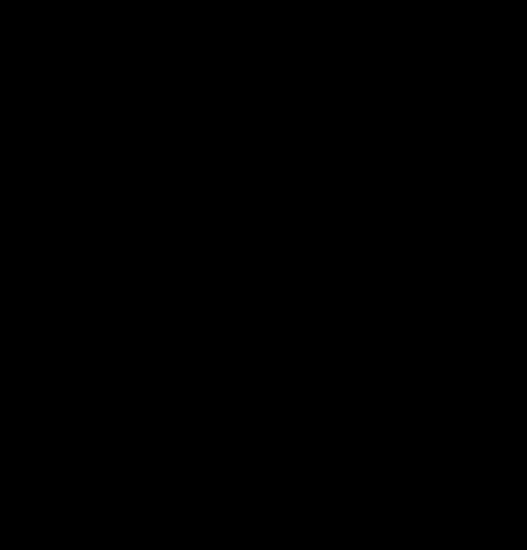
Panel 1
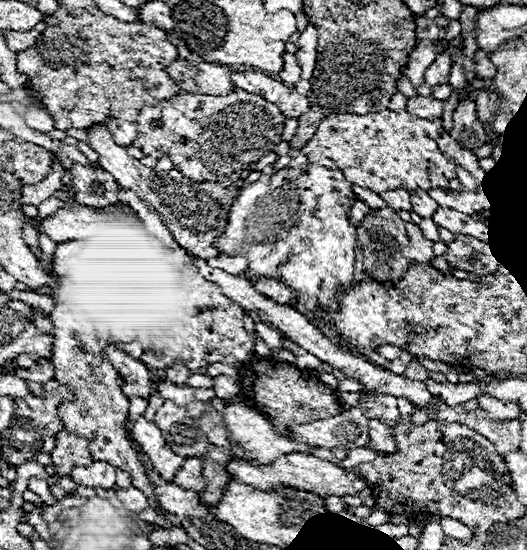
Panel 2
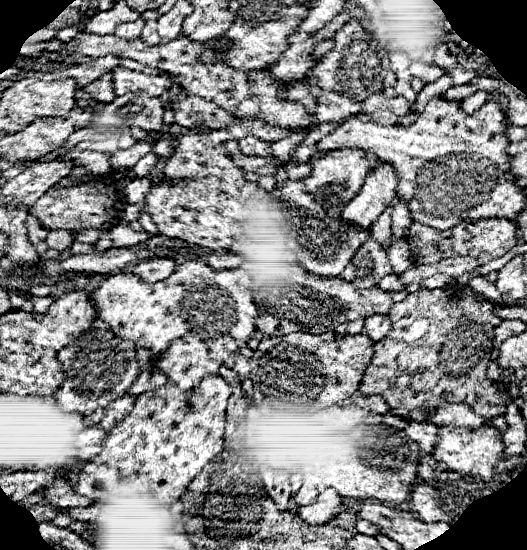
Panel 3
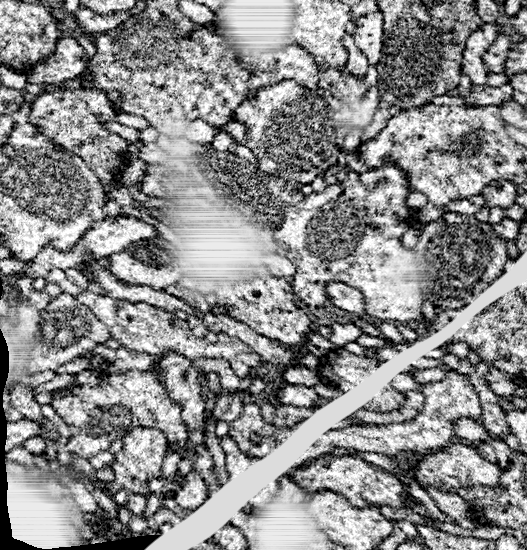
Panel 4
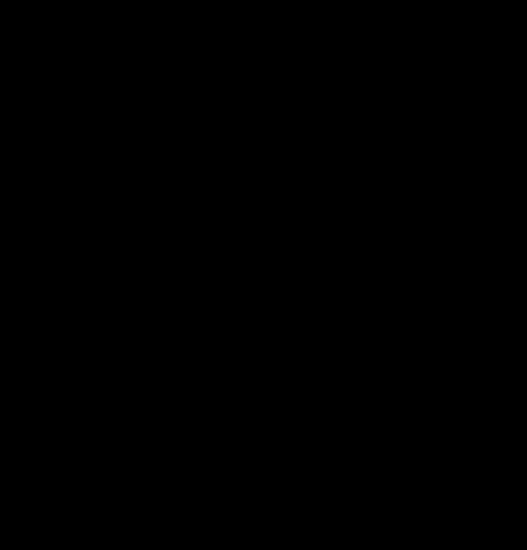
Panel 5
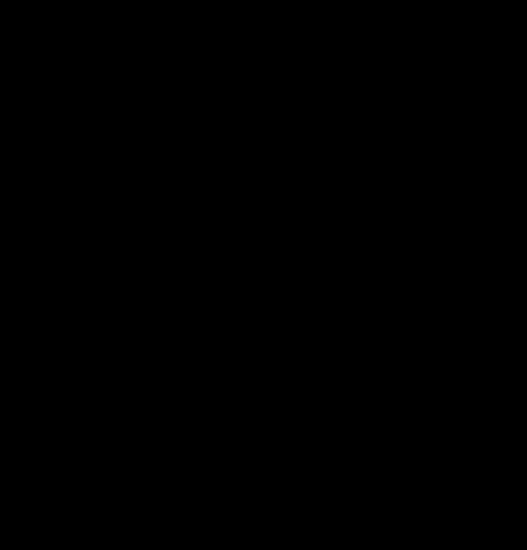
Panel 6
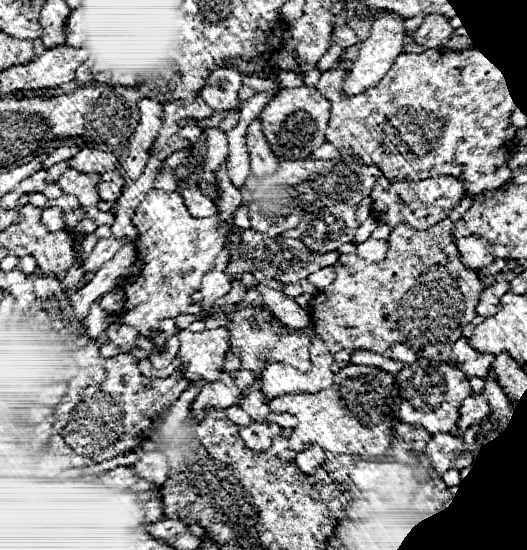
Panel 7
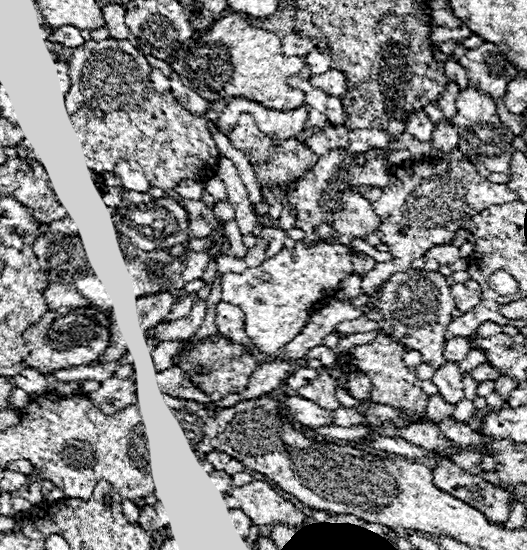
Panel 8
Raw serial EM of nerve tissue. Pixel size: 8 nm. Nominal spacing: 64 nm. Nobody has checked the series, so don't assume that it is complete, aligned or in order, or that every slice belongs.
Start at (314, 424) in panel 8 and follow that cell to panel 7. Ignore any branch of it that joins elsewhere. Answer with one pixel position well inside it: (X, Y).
(91, 159)

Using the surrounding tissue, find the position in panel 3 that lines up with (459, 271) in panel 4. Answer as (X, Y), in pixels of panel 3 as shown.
(90, 361)

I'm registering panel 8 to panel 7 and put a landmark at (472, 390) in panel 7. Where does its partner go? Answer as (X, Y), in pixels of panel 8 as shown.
(128, 1)

